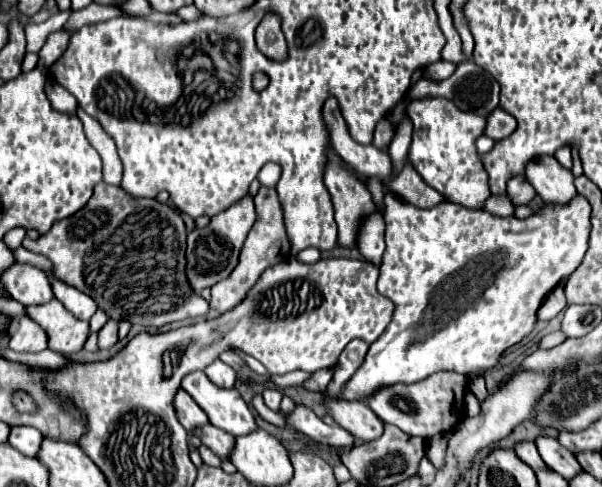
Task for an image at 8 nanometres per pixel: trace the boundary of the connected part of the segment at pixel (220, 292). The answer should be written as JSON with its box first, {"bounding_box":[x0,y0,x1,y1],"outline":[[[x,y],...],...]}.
{"bounding_box":[209,186,291,314],"outline":[[[261,186],[253,200],[255,200],[256,220],[243,244],[239,264],[225,280],[217,282],[211,288],[209,304],[219,314],[225,314],[225,310],[233,310],[239,302],[243,302],[243,296],[247,296],[247,292],[251,290],[251,286],[255,286],[255,282],[261,278],[261,274],[263,274],[263,270],[267,270],[267,266],[284,262],[291,256],[291,244],[287,238],[287,230],[285,230],[285,222],[283,222],[283,208],[281,208],[277,190]]]}

